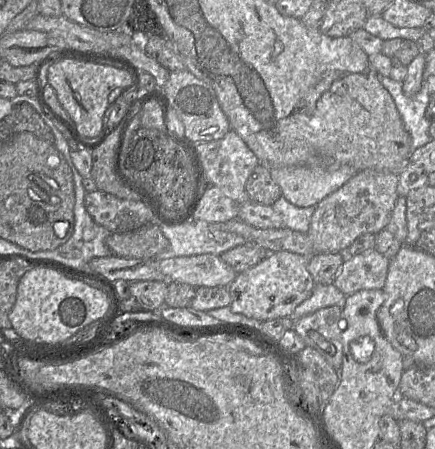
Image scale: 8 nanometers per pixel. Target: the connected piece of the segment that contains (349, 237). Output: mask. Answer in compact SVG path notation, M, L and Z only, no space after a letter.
M365 169L358 171L353 177L351 177L343 186L341 186L336 191L332 192L328 196L326 196L323 200L321 200L317 205L315 212L312 215L310 227L307 232L313 246L313 253L344 253L346 257L346 250L347 248L354 242L356 238L358 238L360 235L366 234L366 233L372 233L377 234L381 230L383 230L388 222L390 221L390 217L392 214L392 211L395 207L396 200L398 198L397 193L397 185L398 185L398 174L390 173L390 172L383 172L383 171L377 171L373 169Z

